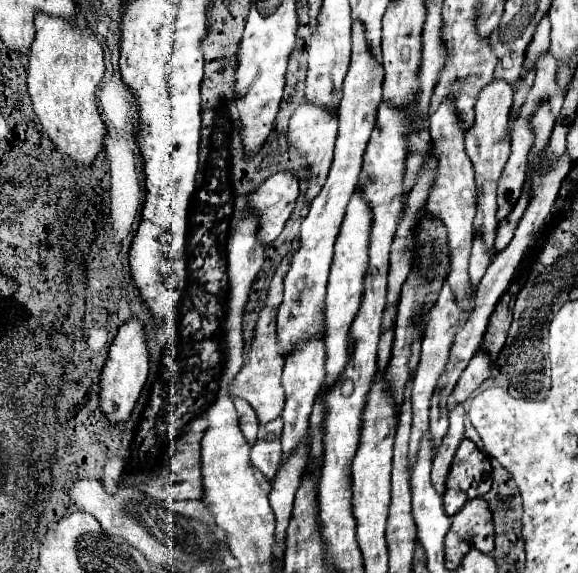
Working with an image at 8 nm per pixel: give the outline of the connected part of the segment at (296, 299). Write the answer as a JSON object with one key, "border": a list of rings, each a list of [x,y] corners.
{"border":[[[359,19],[353,21],[353,53],[347,77],[343,81],[343,97],[339,103],[339,135],[335,143],[335,159],[331,171],[327,175],[327,183],[321,193],[311,201],[309,213],[301,225],[301,241],[299,249],[289,259],[289,269],[285,273],[285,295],[283,303],[277,311],[277,341],[285,351],[285,357],[291,355],[291,343],[305,333],[315,333],[323,325],[323,297],[325,285],[329,277],[329,265],[333,257],[333,243],[339,233],[339,225],[343,221],[343,213],[347,201],[359,181],[363,153],[375,127],[377,107],[381,101],[381,85],[383,85],[383,65],[375,59],[371,47],[365,41],[365,27]]]}

